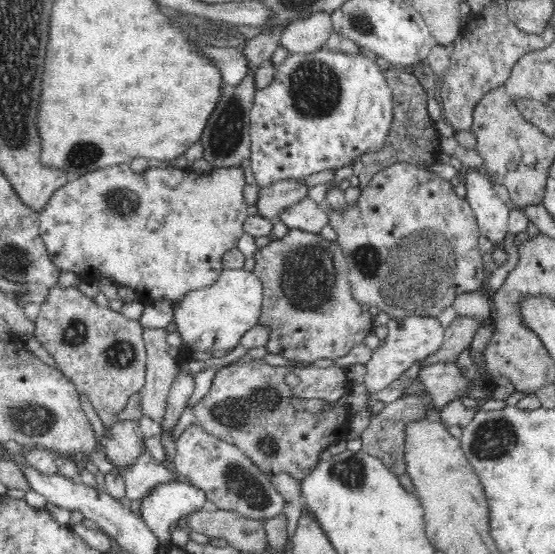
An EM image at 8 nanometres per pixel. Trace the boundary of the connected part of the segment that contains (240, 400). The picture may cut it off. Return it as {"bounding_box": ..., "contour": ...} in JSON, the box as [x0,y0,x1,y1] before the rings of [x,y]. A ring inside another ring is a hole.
{"bounding_box":[193,358,351,479],"contour":[[[247,358],[236,361],[227,367],[218,369],[212,381],[208,393],[193,407],[196,416],[196,423],[205,427],[210,434],[234,444],[234,446],[244,451],[244,454],[254,462],[254,465],[266,474],[278,474],[280,471],[286,471],[294,479],[302,479],[309,474],[318,463],[320,449],[327,449],[338,439],[338,433],[344,429],[348,422],[349,410],[338,404],[338,399],[346,395],[346,391],[351,385],[350,380],[346,378],[348,368],[339,367],[334,364],[331,367],[320,368],[308,365],[302,367],[271,367],[262,359],[253,361]],[[289,372],[298,377],[296,387],[288,386],[286,375]],[[294,397],[302,399],[322,399],[323,407],[321,413],[299,412],[292,406]],[[327,403],[332,407],[328,408]]]}

